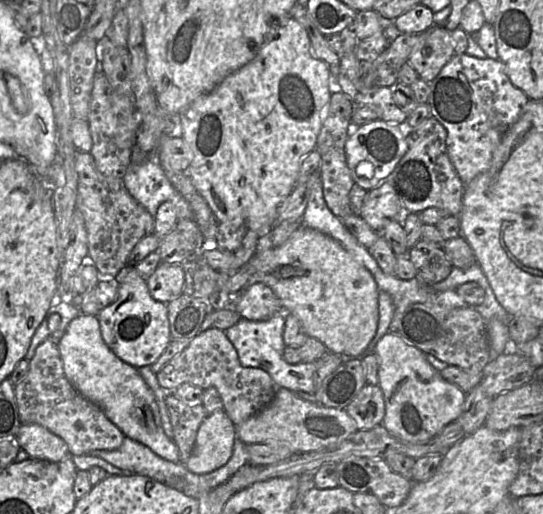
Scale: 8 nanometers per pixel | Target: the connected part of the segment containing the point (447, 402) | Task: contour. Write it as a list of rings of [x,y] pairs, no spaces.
[[[388,332],[376,344],[379,383],[383,391],[386,413],[382,424],[395,437],[409,443],[423,443],[435,437],[446,425],[455,422],[461,415],[467,393],[457,385],[445,380],[440,371],[426,359],[425,353],[407,342],[402,336]]]

